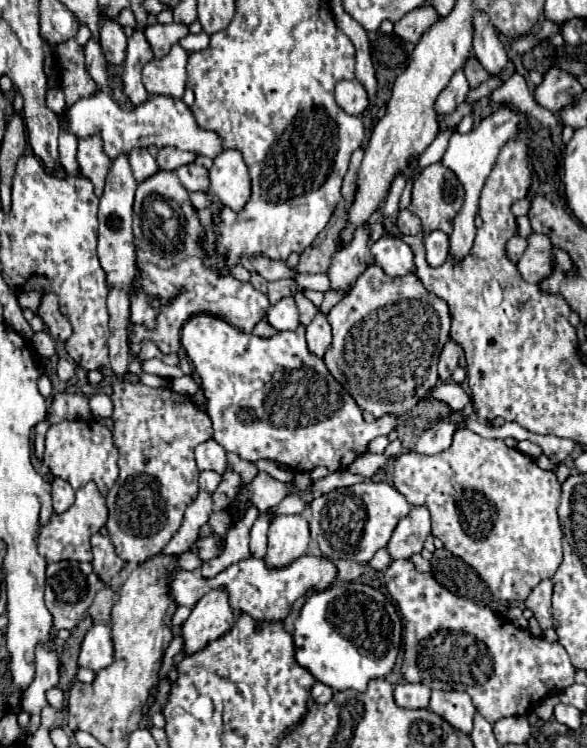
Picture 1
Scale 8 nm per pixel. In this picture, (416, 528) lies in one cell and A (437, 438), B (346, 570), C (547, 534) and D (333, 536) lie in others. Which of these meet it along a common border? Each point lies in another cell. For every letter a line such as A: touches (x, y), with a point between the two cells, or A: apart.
A: apart
B: apart
C: touches (428, 512)
D: touches (396, 526)

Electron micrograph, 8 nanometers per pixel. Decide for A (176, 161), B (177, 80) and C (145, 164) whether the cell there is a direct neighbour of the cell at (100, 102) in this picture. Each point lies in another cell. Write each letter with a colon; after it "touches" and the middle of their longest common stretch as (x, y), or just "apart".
A: touches (178, 148)
B: touches (166, 96)
C: touches (135, 148)

